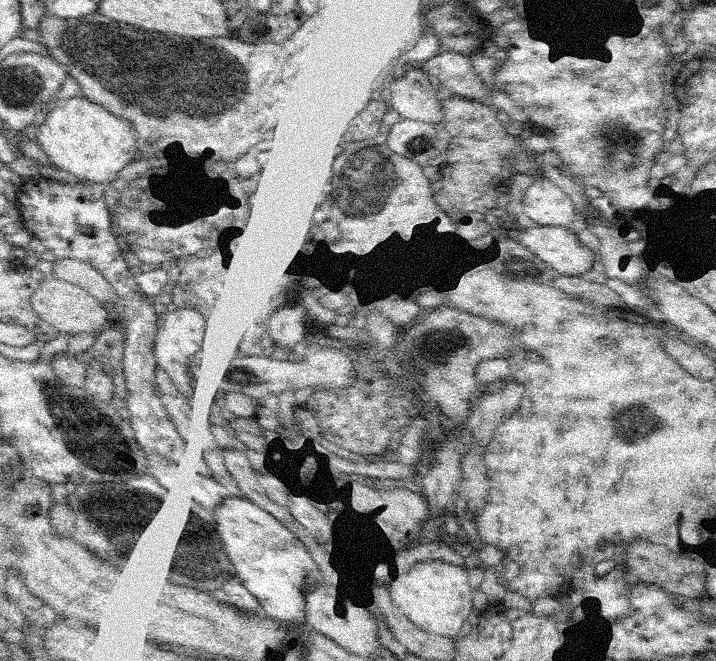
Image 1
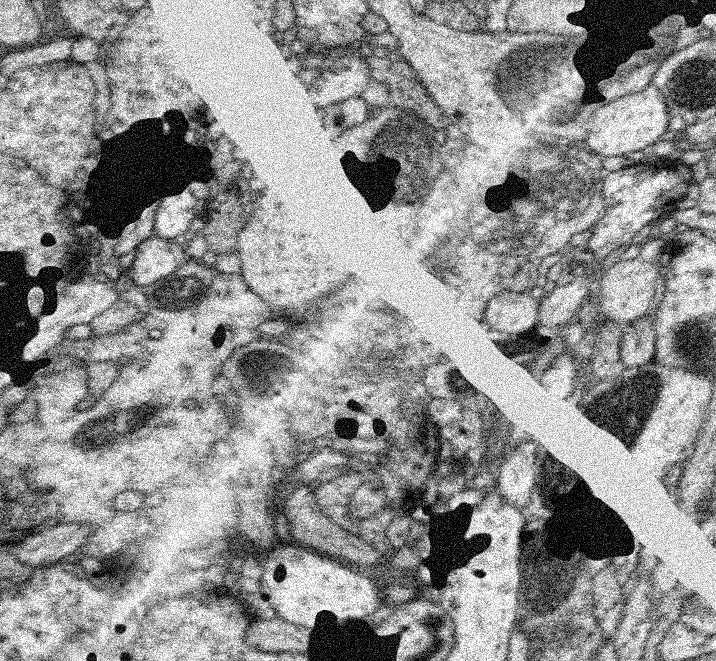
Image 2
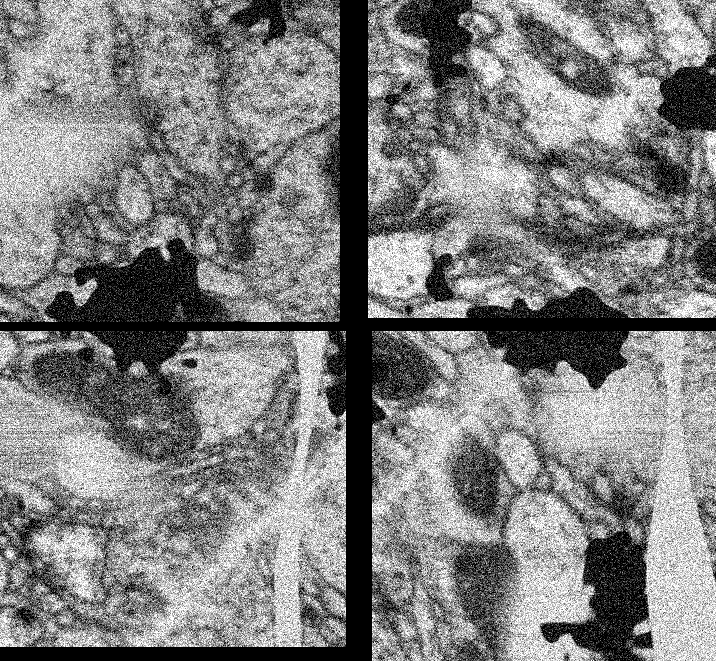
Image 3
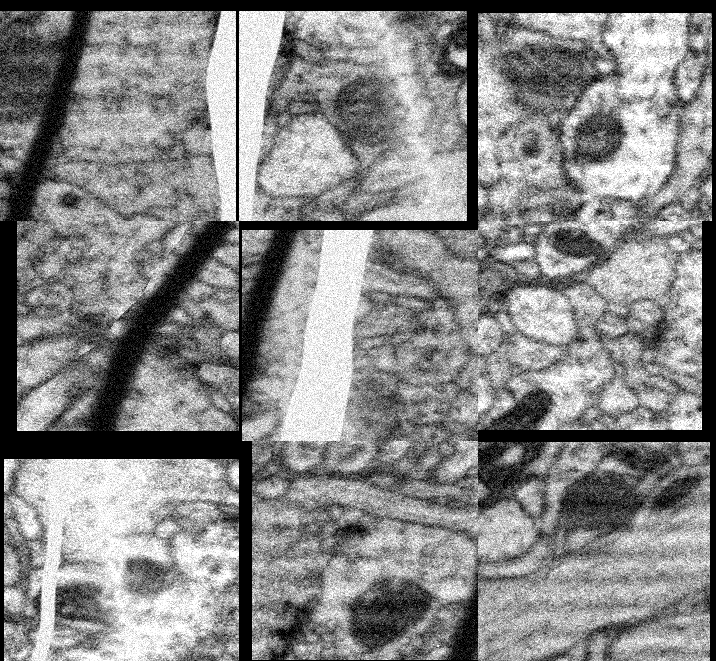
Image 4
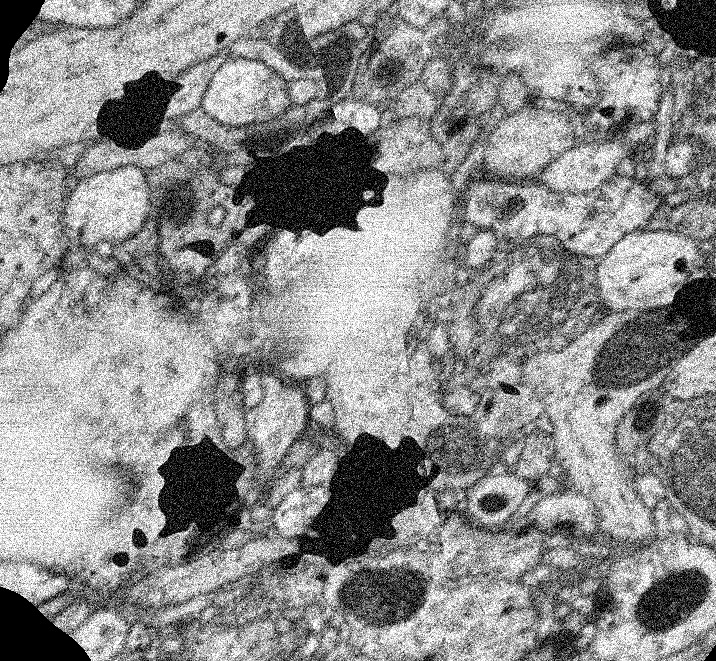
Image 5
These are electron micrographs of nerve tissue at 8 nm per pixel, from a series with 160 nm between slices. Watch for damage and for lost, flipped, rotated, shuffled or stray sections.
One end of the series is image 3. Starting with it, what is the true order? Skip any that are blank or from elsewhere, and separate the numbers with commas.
3, 2, 1, 5, 4

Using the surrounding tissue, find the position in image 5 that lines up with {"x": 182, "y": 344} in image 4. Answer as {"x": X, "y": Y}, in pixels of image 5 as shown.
{"x": 229, "y": 424}

